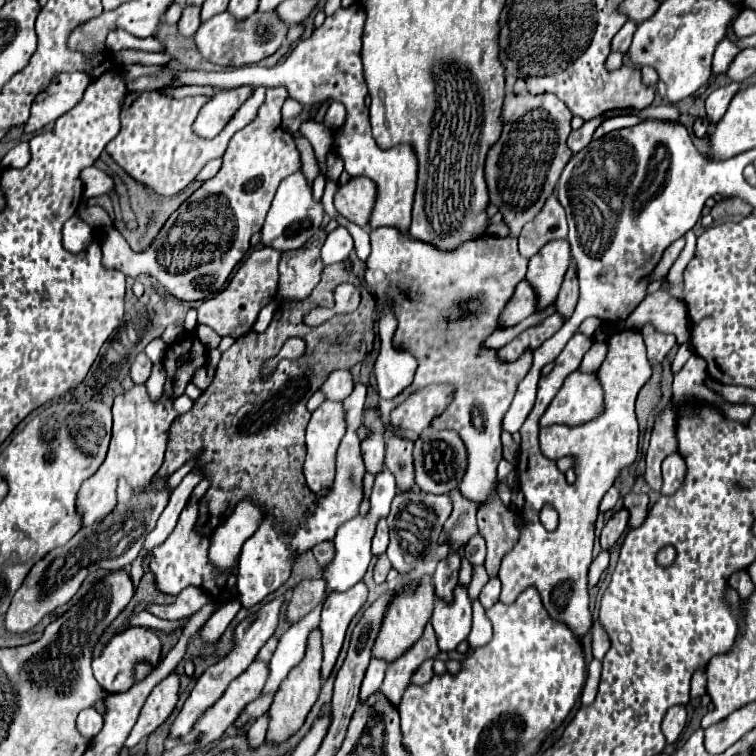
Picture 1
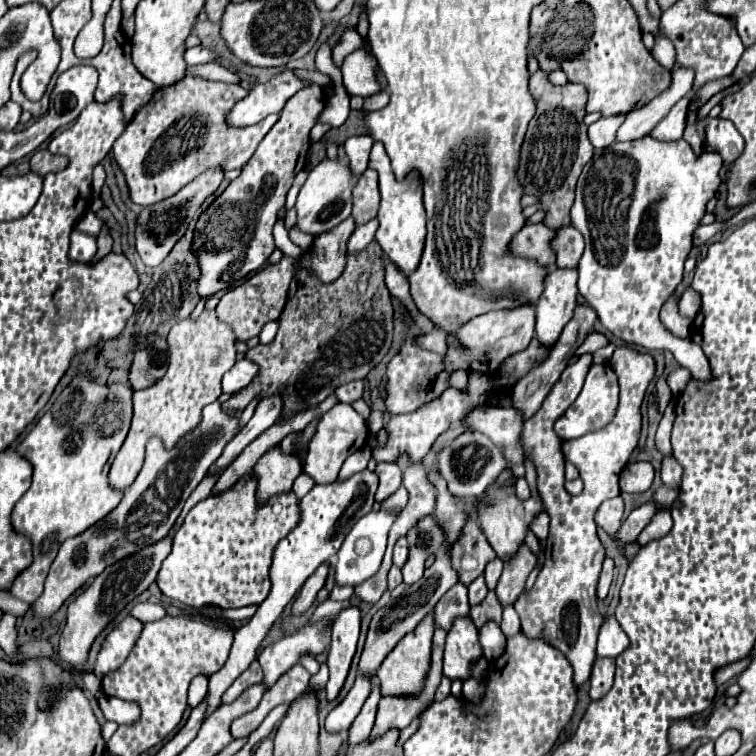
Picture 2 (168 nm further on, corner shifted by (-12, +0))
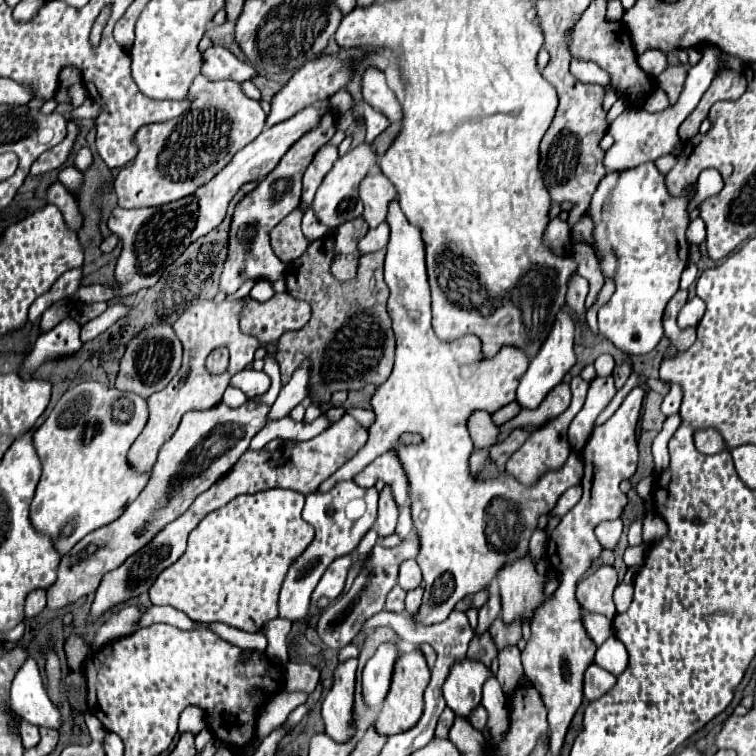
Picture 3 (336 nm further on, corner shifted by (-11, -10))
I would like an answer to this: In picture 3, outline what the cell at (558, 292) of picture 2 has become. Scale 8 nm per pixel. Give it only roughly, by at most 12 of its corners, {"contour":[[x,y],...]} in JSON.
{"contour":[[561,307],[517,401],[535,409],[573,367],[575,321]]}

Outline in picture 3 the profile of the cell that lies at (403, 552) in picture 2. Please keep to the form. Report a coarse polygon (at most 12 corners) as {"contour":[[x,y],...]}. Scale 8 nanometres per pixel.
{"contour":[[415,559],[399,567],[399,585],[409,591],[421,583],[421,569]]}

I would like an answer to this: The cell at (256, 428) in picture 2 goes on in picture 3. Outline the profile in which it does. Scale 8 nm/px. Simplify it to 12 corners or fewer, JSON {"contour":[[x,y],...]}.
{"contour":[[309,363],[283,385],[267,421],[283,419],[307,397]]}

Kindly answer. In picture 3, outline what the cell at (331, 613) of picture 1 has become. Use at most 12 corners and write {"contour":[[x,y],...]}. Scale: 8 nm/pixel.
{"contour":[[357,659],[339,663],[323,701],[329,737],[347,741],[353,729]]}

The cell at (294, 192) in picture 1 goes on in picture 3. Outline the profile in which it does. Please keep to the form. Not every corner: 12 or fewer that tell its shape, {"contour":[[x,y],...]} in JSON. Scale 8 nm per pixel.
{"contour":[[371,145],[339,157],[311,209],[321,225],[361,217],[361,179],[375,163]]}

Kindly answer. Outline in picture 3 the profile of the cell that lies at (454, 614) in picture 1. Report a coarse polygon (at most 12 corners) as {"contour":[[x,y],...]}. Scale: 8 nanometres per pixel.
{"contour":[[475,659],[453,663],[443,695],[455,715],[469,717],[493,671]]}

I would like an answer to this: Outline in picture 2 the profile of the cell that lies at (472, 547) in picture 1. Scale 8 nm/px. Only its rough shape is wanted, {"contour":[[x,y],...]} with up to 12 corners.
{"contour":[[500,559],[488,563],[484,579],[490,591],[502,573]]}

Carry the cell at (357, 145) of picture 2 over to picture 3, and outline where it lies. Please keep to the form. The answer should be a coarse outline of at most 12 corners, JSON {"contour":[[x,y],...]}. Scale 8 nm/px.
{"contour":[[366,103],[367,127],[365,143],[372,143],[390,121]]}

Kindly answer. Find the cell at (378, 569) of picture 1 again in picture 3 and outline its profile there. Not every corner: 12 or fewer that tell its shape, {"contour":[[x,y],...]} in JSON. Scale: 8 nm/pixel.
{"contour":[[399,585],[389,591],[385,609],[403,613],[405,591]]}

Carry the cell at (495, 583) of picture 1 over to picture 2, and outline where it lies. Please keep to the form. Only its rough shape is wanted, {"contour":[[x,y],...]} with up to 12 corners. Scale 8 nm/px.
{"contour":[[514,607],[504,609],[500,629],[506,637],[520,631]]}

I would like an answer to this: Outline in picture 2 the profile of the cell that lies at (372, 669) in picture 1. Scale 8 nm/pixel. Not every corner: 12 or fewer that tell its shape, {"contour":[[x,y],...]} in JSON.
{"contour":[[374,685],[362,711],[354,719],[348,737],[348,747],[368,739],[376,705],[382,699],[380,687]]}

